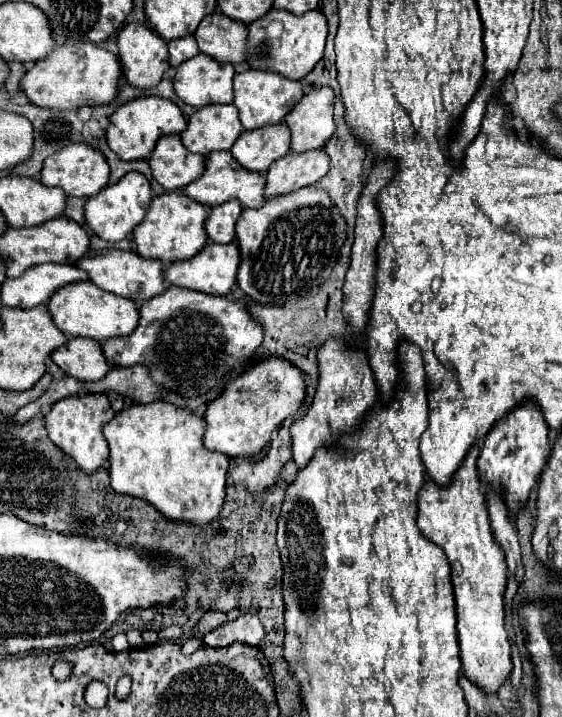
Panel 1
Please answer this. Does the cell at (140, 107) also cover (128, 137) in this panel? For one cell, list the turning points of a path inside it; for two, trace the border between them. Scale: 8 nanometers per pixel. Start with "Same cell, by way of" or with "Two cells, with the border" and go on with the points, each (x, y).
Same cell, by way of (132, 134)

